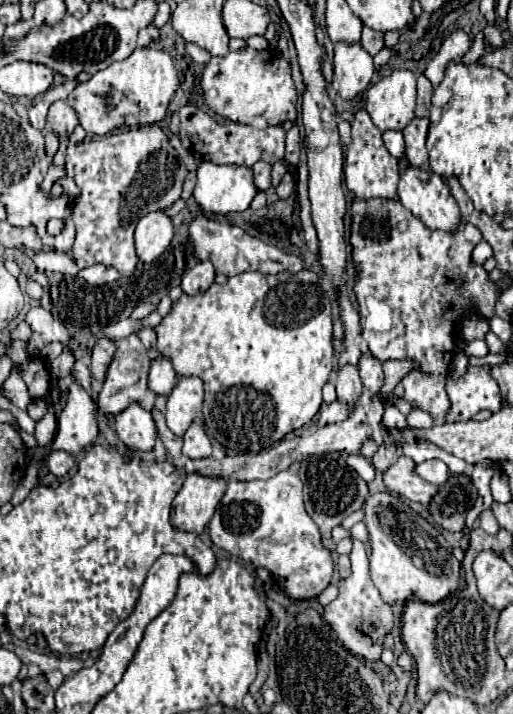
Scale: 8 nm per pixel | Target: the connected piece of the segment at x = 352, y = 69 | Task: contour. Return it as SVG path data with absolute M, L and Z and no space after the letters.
M340 42L334 46L334 80L338 82L338 94L344 100L352 100L362 94L372 76L372 56L360 44Z

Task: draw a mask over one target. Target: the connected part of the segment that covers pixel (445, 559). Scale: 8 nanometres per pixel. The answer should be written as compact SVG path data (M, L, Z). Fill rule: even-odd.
M380 492L368 498L366 526L370 532L370 572L372 582L380 596L388 604L406 602L418 598L428 604L436 604L458 590L460 586L460 562L452 554L452 546L444 536L416 514L408 504L390 492Z

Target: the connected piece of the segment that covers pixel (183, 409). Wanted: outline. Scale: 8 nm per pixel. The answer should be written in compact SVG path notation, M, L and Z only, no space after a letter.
M196 376L180 378L168 396L166 404L166 424L176 436L184 436L184 432L194 422L196 414L202 410L204 390L202 380Z

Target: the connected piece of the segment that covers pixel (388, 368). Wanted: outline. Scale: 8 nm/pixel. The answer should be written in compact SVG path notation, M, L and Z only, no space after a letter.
M386 360L382 364L382 368L384 368L384 374L386 374L386 382L384 382L380 394L374 396L374 400L380 400L382 394L392 392L396 388L396 384L400 382L400 378L404 378L414 368L414 364L410 360L402 360L402 362L400 360Z

